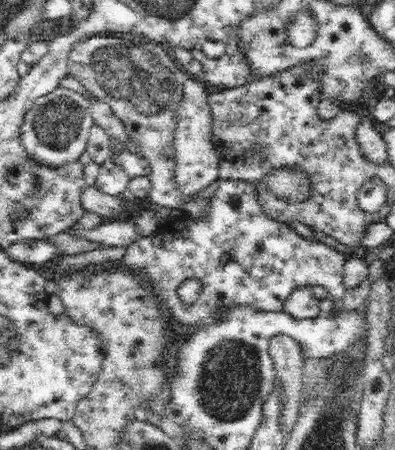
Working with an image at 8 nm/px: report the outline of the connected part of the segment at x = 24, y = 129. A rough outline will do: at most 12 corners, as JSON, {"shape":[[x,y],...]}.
{"shape":[[58,87],[23,119],[40,167],[78,161],[95,125],[89,100]]}

